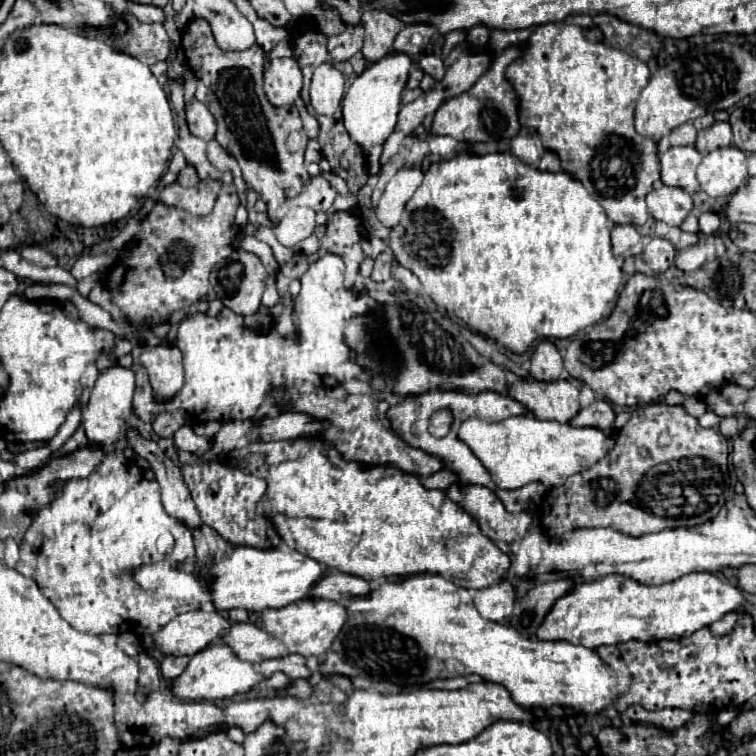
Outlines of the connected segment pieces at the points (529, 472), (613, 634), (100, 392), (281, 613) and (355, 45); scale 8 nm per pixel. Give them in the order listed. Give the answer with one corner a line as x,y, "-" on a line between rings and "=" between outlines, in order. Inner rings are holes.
534,416
506,418
498,424
484,422
480,418
466,418
458,428
460,442
482,462
492,482
500,490
516,490
530,482
542,482
546,488
558,488
582,470
588,470
604,458
608,450
618,442
618,434
606,434
598,428
574,428
570,424
538,420
=
698,572
680,576
674,582
662,584
662,586
644,586
638,582
632,582
630,578
619,574
610,574
594,582
580,582
576,584
570,594
564,594
558,598
558,602
552,606
550,614
546,616
546,624
543,623
542,632
536,632
540,640
566,640
572,644
582,644
590,650
596,650
604,644
620,644
628,640
642,640
642,642
656,642
656,640
678,640
688,638
696,630
710,626
714,620
722,618
726,612
736,610
742,604
744,596
726,577
708,572
=
110,366
106,368
90,394
88,404
84,406
84,418
82,418
82,426
86,430
86,438
90,442
94,442
96,446
108,446
116,440
122,424
126,422
126,416
132,410
132,398
134,398
134,390
136,390
136,372
134,368
122,368
122,366
=
308,598
300,604
290,604
286,608
268,609
261,612
260,619
269,634
278,636
288,652
296,652
304,658
324,656
346,622
346,608
338,602
328,602
320,598
=
346,26
346,30
344,30
340,36
330,38
330,42
328,42
330,52
332,52
332,46
334,46
336,42
340,42
342,48
344,48
344,52
342,52
344,58
354,56
356,52
360,52
360,46
362,46
362,42
360,42
360,34
362,34
360,26

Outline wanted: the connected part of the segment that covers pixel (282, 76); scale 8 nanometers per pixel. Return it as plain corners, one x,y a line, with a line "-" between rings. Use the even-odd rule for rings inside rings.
274,58
264,72
264,92
272,106
292,106
302,90
302,72
294,58

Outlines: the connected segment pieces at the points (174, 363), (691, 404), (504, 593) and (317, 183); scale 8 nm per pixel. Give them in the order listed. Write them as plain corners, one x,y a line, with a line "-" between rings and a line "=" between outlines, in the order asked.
160,344
160,346
144,346
140,352
140,362
148,372
154,398
170,400
184,386
184,370
182,370
182,352
176,344
=
688,398
686,404
684,404
684,408
686,408
686,412
688,412
692,418
700,418
700,416
708,410
708,406
706,406
700,398
=
500,580
490,588
482,588
474,592
474,604
478,614
490,622
502,622
514,612
514,588
508,580
=
324,176
310,178
306,190
300,194
300,202
314,212
330,212
332,202
336,198
336,190
326,182

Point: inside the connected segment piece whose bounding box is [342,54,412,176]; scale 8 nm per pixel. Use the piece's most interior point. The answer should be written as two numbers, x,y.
370,110

